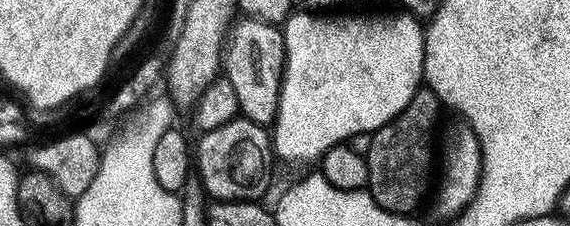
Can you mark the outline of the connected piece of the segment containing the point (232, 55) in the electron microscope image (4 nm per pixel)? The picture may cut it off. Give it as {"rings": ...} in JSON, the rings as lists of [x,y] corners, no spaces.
{"rings":[[[242,17],[234,21],[223,51],[223,77],[239,96],[241,114],[255,124],[268,127],[277,116],[281,77],[285,71],[285,35],[276,25]]]}

